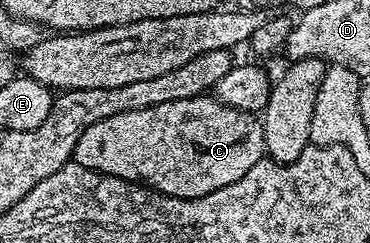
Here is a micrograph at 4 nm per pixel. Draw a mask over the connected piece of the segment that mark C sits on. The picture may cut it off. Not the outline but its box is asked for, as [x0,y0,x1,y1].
[73,96,264,198]

